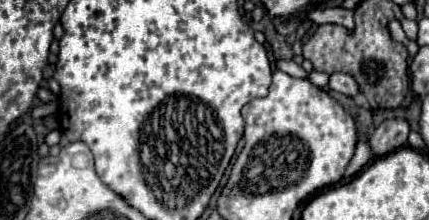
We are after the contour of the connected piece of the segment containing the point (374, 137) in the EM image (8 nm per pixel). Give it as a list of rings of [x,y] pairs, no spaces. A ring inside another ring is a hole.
[[[399,117],[385,119],[381,125],[375,127],[375,131],[369,135],[367,143],[375,157],[383,157],[383,155],[407,145],[409,131],[411,131],[411,125],[407,119],[399,119]]]

